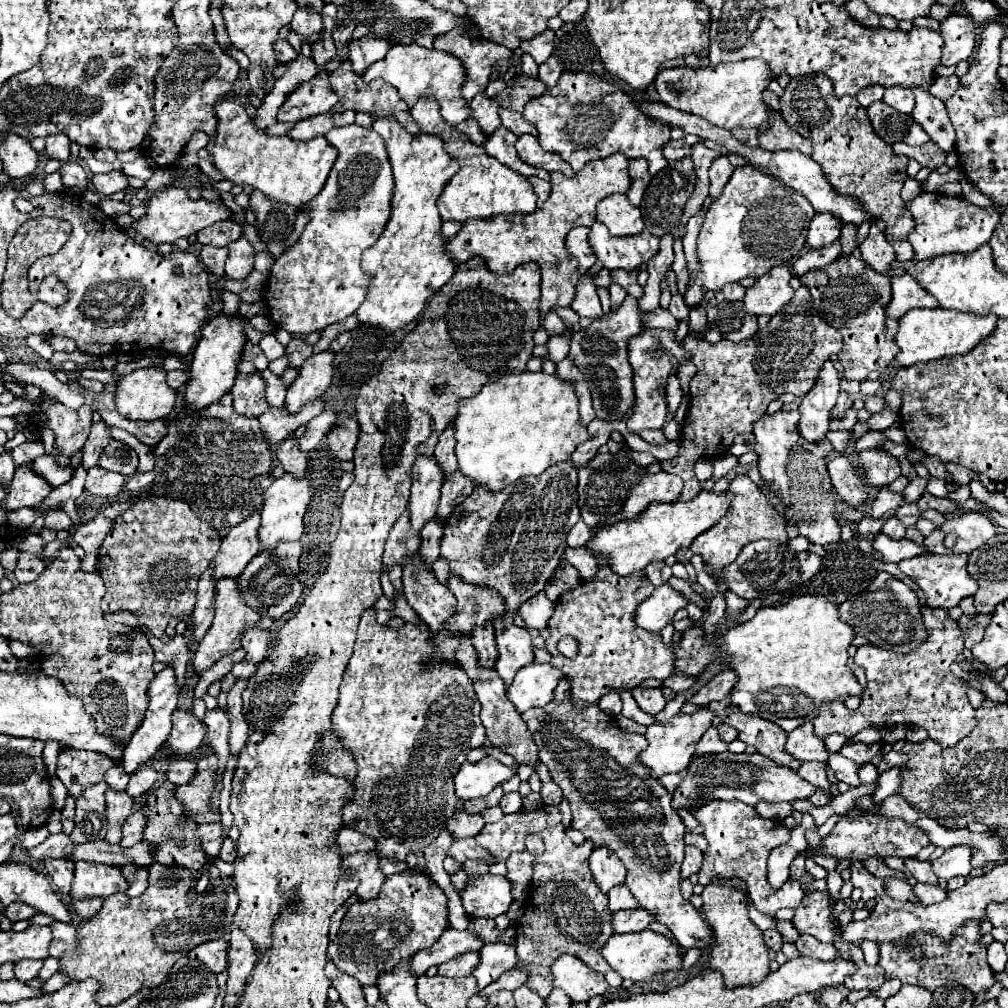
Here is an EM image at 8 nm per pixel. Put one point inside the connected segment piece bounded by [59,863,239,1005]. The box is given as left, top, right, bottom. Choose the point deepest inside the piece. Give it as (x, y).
(131, 944)

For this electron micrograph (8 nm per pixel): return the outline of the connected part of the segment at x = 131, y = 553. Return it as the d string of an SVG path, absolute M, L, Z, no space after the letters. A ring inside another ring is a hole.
M155 495L137 501L115 519L113 529L99 549L99 574L107 587L101 601L102 611L135 612L143 627L155 637L163 637L171 617L183 619L191 613L199 575L209 569L219 545L221 533L199 519L185 501ZM143 599L153 599L153 607L147 609ZM171 603L173 611L167 611L167 605L171 607Z

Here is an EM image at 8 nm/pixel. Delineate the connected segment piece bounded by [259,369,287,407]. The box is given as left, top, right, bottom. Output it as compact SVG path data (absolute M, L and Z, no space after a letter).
M263 369L259 371L267 383L267 403L269 405L275 405L275 407L283 407L285 403L285 385L281 381L281 377L275 377L269 369Z

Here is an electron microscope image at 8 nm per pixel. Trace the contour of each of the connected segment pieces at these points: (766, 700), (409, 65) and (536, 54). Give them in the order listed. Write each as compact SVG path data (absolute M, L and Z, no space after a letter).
M803 595L779 607L761 607L753 619L731 627L719 643L725 667L737 673L737 683L729 695L731 705L739 707L743 713L755 713L769 719L789 733L795 727L813 721L821 703L843 703L851 695L861 695L863 689L847 667L847 647L853 637L853 629L839 619L837 605L823 597Z
M393 45L387 55L373 63L365 73L363 73L363 81L375 81L375 79L385 79L387 83L391 83L401 99L413 107L417 103L419 97L435 97L439 101L439 109L443 115L445 123L451 123L451 127L455 127L457 123L465 121L469 117L469 105L463 101L461 97L461 83L465 81L465 69L461 65L459 59L451 57L449 53L437 51L437 49L425 49L425 47L417 47L417 45Z
M545 31L545 33L541 33L541 35L537 35L537 37L533 37L533 39L529 39L529 41L523 41L521 45L519 45L525 53L529 53L539 65L541 63L545 63L549 57L551 57L551 53L553 53L553 31Z

